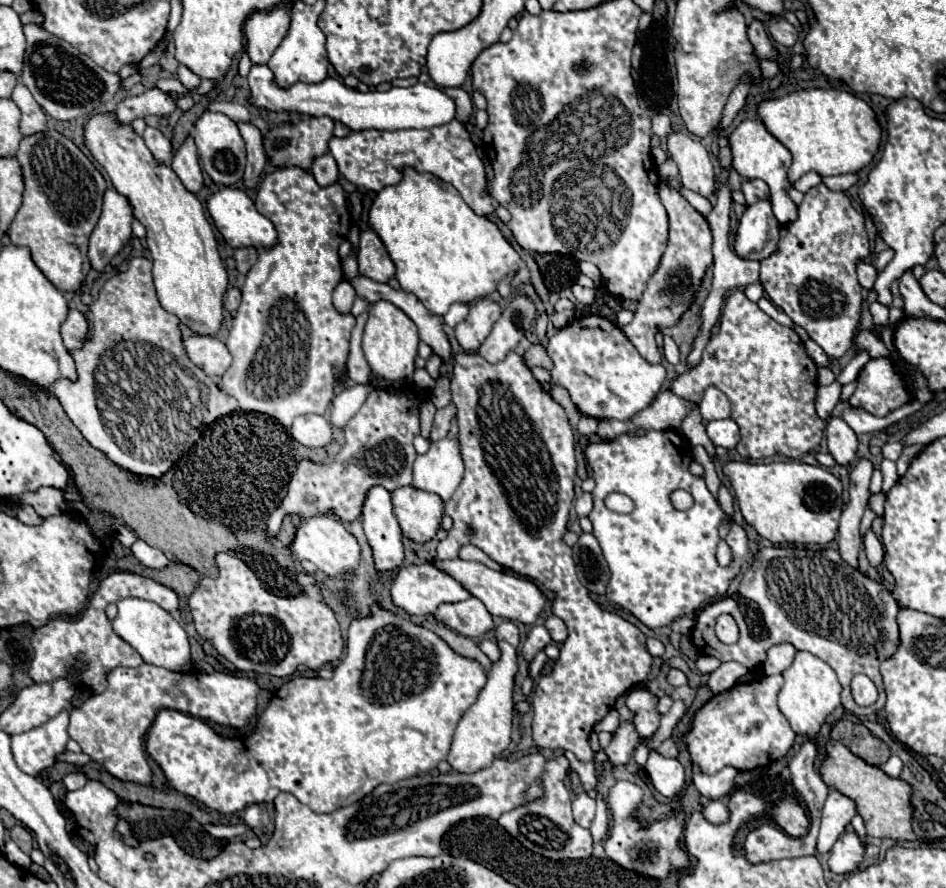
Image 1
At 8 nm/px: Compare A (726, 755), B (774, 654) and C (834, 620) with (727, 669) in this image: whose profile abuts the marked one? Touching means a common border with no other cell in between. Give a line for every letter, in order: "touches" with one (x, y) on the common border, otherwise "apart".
A: touches (725, 690)
B: apart
C: touches (737, 662)

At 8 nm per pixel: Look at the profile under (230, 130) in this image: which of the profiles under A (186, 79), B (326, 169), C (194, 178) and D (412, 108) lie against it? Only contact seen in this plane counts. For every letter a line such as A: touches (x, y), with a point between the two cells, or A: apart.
A: apart
B: apart
C: touches (198, 155)
D: apart

